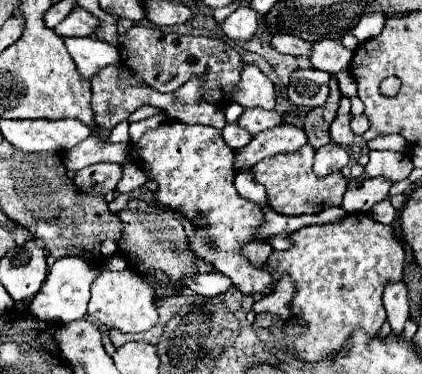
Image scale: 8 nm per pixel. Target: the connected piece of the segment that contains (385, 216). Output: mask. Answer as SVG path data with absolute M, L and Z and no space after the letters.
M389 198L375 204L371 210L369 210L369 216L375 220L375 222L381 222L381 224L391 224L393 218L395 218L395 208L391 206Z

